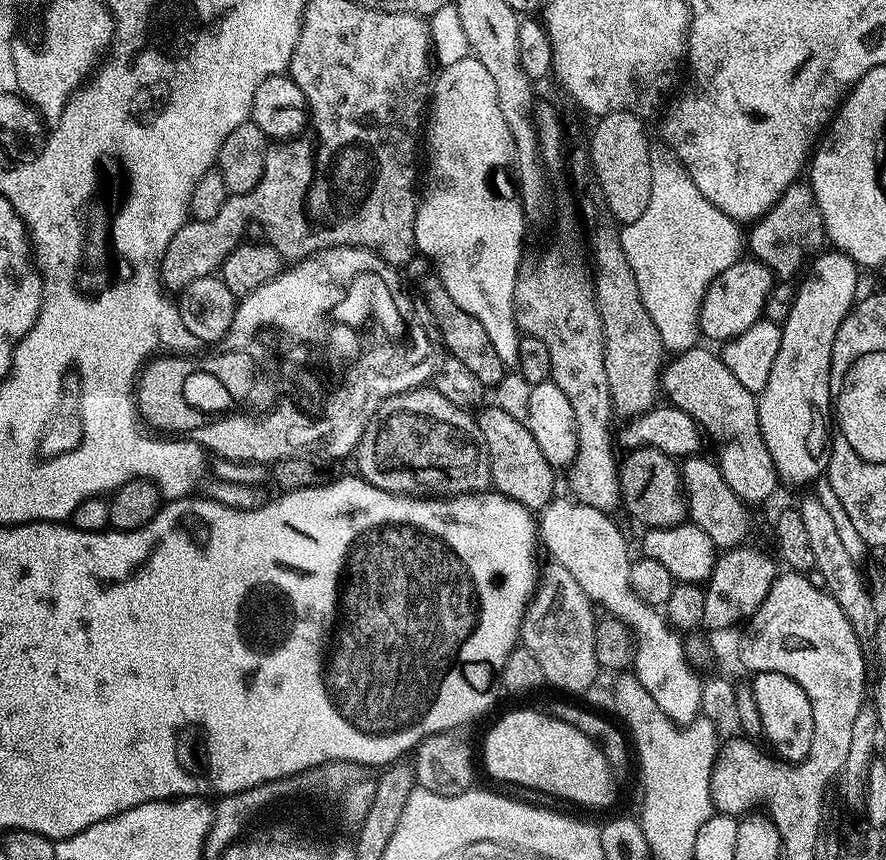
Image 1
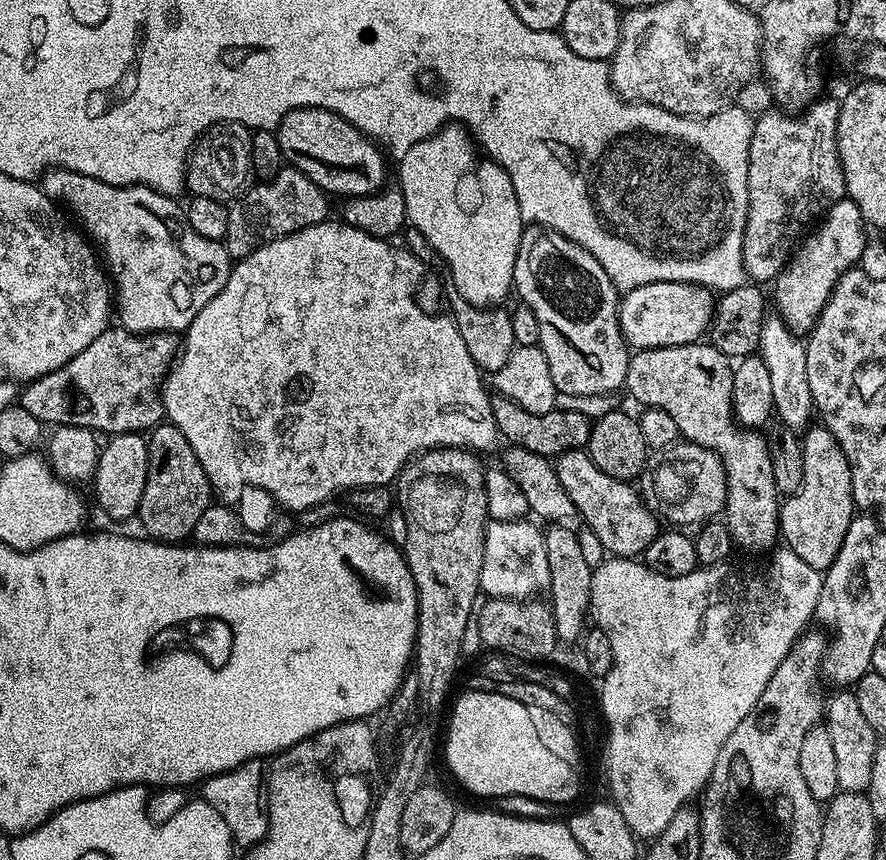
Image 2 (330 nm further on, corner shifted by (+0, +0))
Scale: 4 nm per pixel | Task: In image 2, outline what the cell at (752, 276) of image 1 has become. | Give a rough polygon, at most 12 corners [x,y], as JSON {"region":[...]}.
{"region":[[650,282],[620,297],[629,349],[694,344],[711,288]]}

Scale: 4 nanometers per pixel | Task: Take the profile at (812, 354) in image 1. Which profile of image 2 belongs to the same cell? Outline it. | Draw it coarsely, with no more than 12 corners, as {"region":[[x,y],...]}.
{"region":[[845,196],[774,281],[775,311],[797,334],[816,325],[868,239]]}

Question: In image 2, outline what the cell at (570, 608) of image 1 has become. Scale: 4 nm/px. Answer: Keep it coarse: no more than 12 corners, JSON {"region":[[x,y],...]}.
{"region":[[531,519],[484,530],[480,592],[526,600],[549,587]]}

